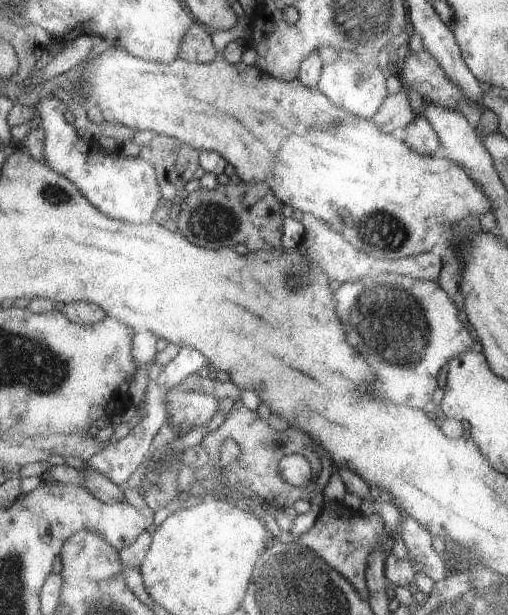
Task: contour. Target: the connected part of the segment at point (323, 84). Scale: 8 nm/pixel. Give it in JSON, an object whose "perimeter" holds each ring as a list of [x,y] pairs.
{"perimeter":[[[338,53],[334,61],[323,67],[316,89],[344,110],[366,119],[373,118],[389,96],[386,92],[384,73],[378,67],[375,57],[356,54]]]}

